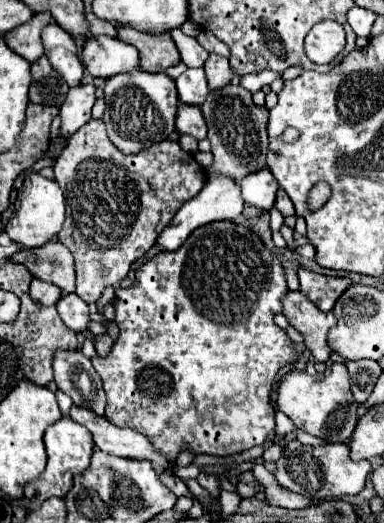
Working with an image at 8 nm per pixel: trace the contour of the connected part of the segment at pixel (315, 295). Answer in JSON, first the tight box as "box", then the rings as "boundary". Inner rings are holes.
{"box":[298,269,352,311],"boundary":[[[300,269],[298,277],[300,277],[300,291],[320,311],[332,311],[342,291],[346,291],[352,285],[350,277],[328,277],[328,275],[318,275],[306,269]]]}

